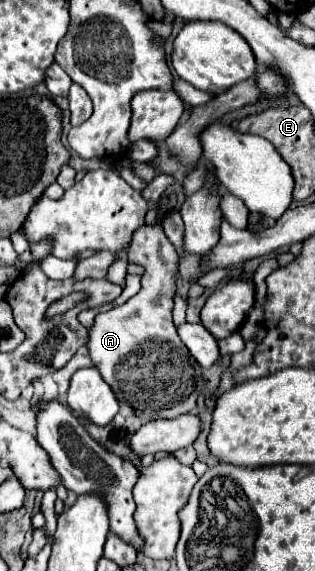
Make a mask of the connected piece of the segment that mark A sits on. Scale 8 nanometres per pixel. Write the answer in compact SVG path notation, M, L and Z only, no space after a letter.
M162 225L154 227L140 227L134 233L128 263L144 265L146 273L142 277L142 289L130 297L124 305L114 307L106 313L96 317L96 325L90 329L88 349L94 361L94 367L100 371L102 379L112 387L116 399L120 403L128 403L138 417L146 419L174 419L178 415L190 413L196 409L198 397L206 387L202 377L202 369L198 361L190 355L186 345L180 341L176 327L172 323L172 307L174 307L174 293L176 293L176 279L178 279L178 253L174 251L172 243L164 235Z

